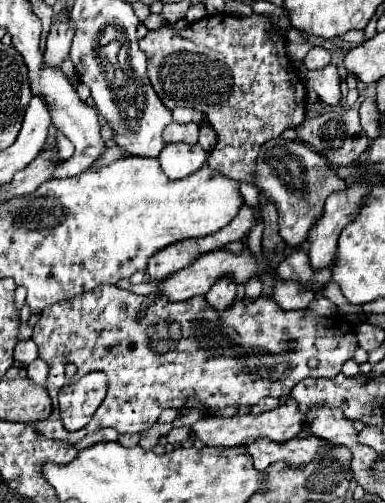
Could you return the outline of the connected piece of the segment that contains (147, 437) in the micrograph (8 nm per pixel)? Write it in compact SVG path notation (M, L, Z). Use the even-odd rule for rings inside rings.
M157 423L151 431L143 433L143 437L141 437L141 441L139 441L141 447L145 447L145 449L153 449L153 445L159 441L159 437L161 437L161 435L167 435L171 429L173 429L173 423L167 423L167 425Z

